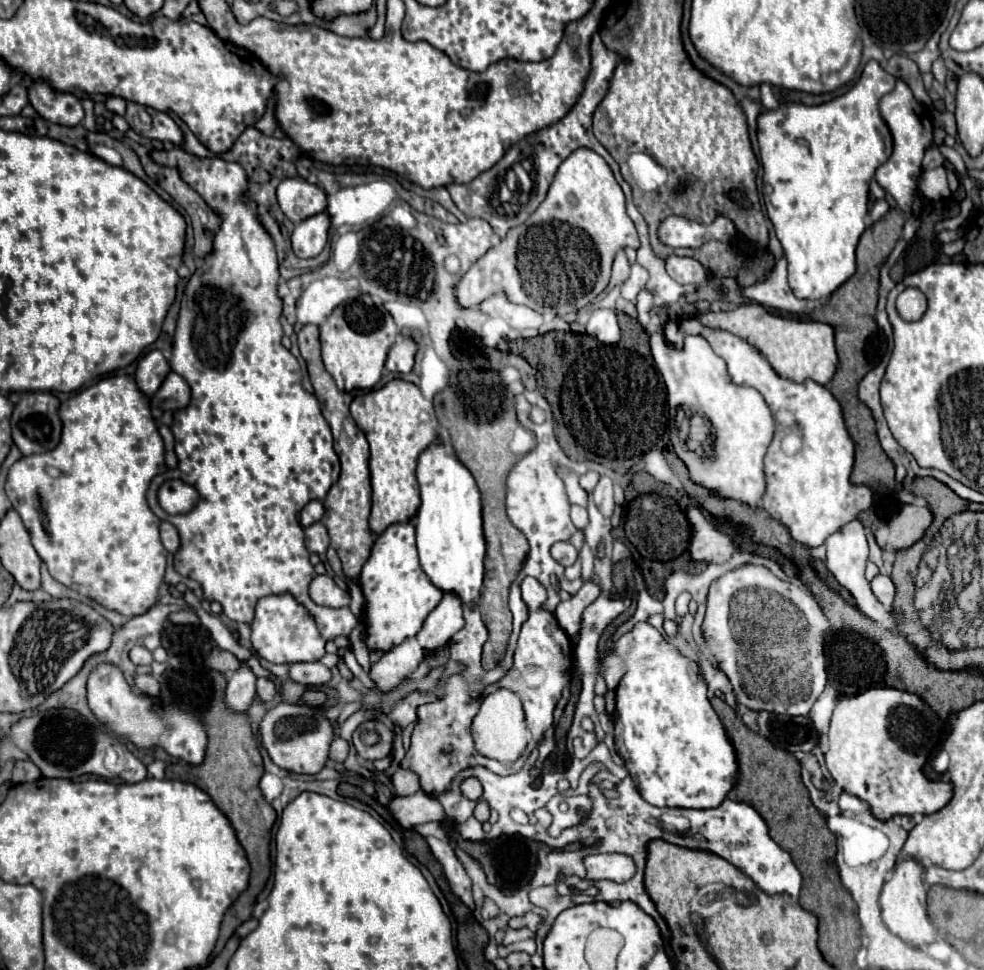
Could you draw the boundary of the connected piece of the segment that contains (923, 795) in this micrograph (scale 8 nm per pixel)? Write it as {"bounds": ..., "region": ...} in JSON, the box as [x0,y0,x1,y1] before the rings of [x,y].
{"bounds":[825,687,953,819],"region":[[[871,687],[857,695],[847,695],[837,691],[835,711],[829,729],[829,751],[825,753],[827,769],[833,775],[835,783],[843,787],[843,791],[869,801],[873,815],[879,819],[889,819],[895,813],[929,815],[943,809],[943,805],[947,805],[953,797],[951,781],[931,781],[923,773],[927,755],[933,755],[933,751],[941,749],[943,733],[945,733],[945,723],[921,699],[919,693],[909,693],[891,687]]]}

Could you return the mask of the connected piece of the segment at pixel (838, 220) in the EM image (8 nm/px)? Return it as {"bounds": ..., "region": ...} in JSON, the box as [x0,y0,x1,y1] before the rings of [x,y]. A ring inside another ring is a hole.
{"bounds":[757,61,895,299],"region":[[[869,61],[863,67],[861,77],[857,79],[857,83],[843,95],[821,103],[821,105],[803,105],[799,101],[793,103],[781,103],[777,109],[763,109],[757,117],[757,137],[759,137],[759,149],[761,149],[761,165],[763,165],[763,181],[767,183],[767,193],[765,193],[765,209],[767,215],[775,227],[775,233],[783,245],[785,257],[789,261],[789,285],[793,289],[793,293],[797,297],[803,299],[827,299],[839,285],[843,285],[853,273],[855,273],[855,247],[857,241],[861,237],[861,233],[865,231],[865,217],[867,217],[867,201],[869,201],[869,181],[873,179],[875,171],[879,165],[883,165],[889,159],[889,151],[891,149],[891,139],[887,133],[887,123],[883,121],[881,113],[879,113],[879,99],[889,93],[895,87],[895,77],[889,75],[887,71],[881,69],[881,65],[877,61]],[[799,139],[805,139],[809,145],[801,145]]]}

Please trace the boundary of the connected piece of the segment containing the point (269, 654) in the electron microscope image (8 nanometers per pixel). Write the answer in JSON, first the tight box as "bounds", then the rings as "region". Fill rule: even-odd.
{"bounds":[251,597,325,663],"region":[[[265,597],[255,609],[255,619],[251,623],[251,643],[253,651],[271,663],[299,663],[299,661],[319,661],[325,655],[325,639],[315,627],[313,617],[291,597]]]}

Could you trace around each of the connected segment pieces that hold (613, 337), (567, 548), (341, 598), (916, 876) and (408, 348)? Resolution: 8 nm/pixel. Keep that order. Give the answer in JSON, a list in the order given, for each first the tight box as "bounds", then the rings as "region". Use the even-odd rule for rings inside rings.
[{"bounds":[587,309,619,345],"region":[[[595,309],[587,321],[587,335],[611,345],[619,341],[619,325],[613,309]]]},{"bounds":[551,543,577,567],"region":[[[555,543],[551,549],[551,555],[555,557],[555,561],[559,561],[561,565],[569,567],[575,563],[577,559],[577,549],[571,543]]]},{"bounds":[309,575,351,607],"region":[[[317,575],[311,581],[309,597],[317,605],[327,605],[327,607],[345,607],[351,601],[349,593],[343,591],[343,589],[339,589],[329,575]]]},{"bounds":[879,859,937,947],"region":[[[903,859],[895,865],[893,873],[885,881],[881,895],[879,895],[879,907],[881,907],[883,923],[889,927],[891,933],[895,933],[897,937],[901,937],[901,939],[905,939],[917,947],[933,943],[937,939],[937,931],[931,925],[929,915],[927,915],[927,903],[925,903],[927,891],[923,885],[923,873],[925,873],[925,867],[919,861]]]},{"bounds":[385,337,417,373],"region":[[[399,337],[397,343],[391,347],[389,355],[387,355],[387,363],[385,369],[389,371],[397,371],[397,373],[409,373],[413,371],[415,365],[415,355],[417,355],[417,343],[411,337]]]}]

